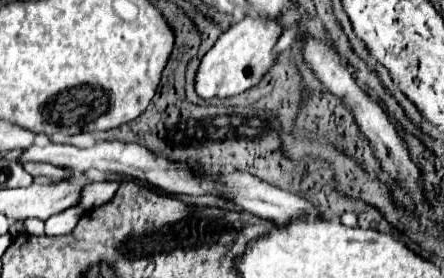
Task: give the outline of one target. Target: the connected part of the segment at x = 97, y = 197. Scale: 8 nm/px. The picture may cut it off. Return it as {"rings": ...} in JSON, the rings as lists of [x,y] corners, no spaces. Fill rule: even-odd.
{"rings":[[[93,182],[93,184],[87,184],[81,188],[81,194],[79,194],[79,208],[83,210],[93,210],[95,206],[101,206],[103,202],[111,200],[115,190],[119,188],[119,182]]]}

